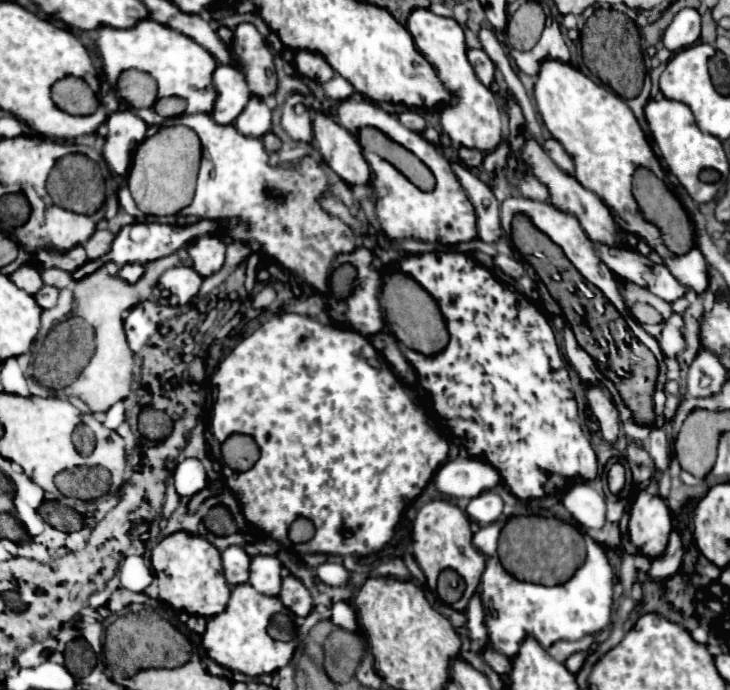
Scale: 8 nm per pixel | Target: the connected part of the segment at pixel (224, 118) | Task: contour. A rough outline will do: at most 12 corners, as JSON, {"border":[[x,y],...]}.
{"border":[[214,70],[216,102],[210,116],[232,124],[252,96],[240,70]]}

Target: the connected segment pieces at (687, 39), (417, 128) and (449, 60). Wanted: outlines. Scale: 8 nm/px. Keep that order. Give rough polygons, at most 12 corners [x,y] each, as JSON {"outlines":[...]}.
{"outlines":[[[682,8],[664,32],[674,52],[700,38],[700,14]],[[406,110],[398,116],[406,128],[420,132],[428,128],[418,112]],[[416,10],[406,22],[454,102],[440,110],[454,144],[492,152],[502,114],[466,58],[452,18]]]}

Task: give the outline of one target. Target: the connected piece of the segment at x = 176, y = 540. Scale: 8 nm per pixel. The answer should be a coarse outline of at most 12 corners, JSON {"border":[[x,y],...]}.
{"border":[[188,532],[152,550],[159,600],[204,618],[224,612],[220,550]]}

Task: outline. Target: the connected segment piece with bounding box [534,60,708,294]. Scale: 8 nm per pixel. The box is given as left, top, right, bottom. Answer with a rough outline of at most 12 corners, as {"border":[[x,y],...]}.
{"border":[[544,60],[538,112],[576,180],[644,238],[682,286],[706,292],[698,246],[670,252],[640,214],[632,174],[666,176],[628,104]]}

